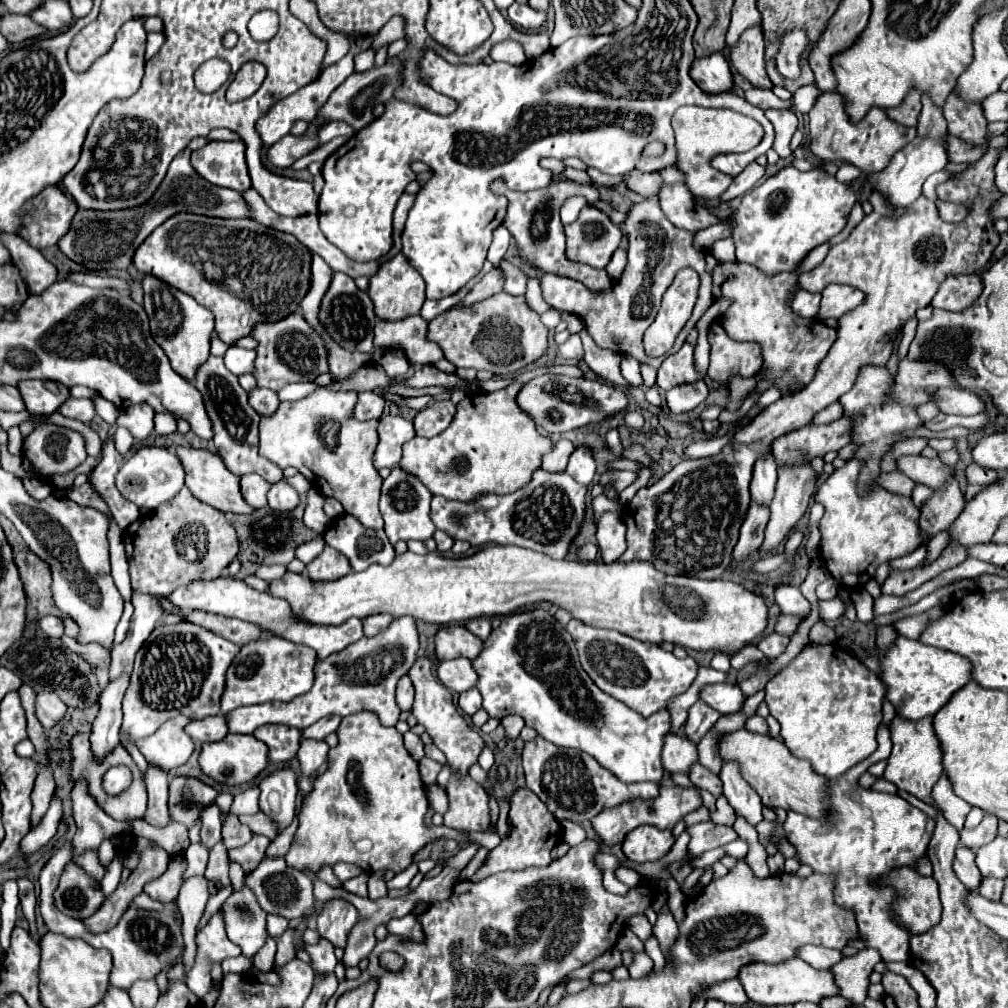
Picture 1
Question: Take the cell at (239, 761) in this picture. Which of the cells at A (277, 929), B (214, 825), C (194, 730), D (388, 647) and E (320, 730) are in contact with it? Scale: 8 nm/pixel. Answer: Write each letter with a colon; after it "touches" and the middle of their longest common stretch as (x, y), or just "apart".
A: apart
B: apart
C: touches (213, 741)
D: touches (241, 733)
E: apart

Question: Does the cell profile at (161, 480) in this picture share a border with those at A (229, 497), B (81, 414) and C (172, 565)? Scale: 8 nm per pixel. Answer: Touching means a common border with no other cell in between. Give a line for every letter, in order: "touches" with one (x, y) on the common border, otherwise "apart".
A: touches (181, 464)
B: apart
C: touches (166, 501)

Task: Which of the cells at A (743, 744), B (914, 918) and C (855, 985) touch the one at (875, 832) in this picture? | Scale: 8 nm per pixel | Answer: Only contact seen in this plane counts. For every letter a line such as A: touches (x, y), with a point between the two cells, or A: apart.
A: touches (815, 817)
B: touches (899, 896)
C: touches (873, 949)

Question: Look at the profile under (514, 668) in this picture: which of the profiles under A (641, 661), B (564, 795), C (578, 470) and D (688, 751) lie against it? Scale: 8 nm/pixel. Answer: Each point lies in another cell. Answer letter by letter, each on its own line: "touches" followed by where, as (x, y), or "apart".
A: touches (599, 686)
B: touches (597, 762)
C: apart
D: touches (661, 751)

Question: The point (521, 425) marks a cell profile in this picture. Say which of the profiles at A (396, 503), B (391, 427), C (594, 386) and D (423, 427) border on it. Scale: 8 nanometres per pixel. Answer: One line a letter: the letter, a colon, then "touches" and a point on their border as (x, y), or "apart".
A: touches (417, 477)
B: touches (403, 446)
C: touches (530, 414)
D: touches (442, 431)

